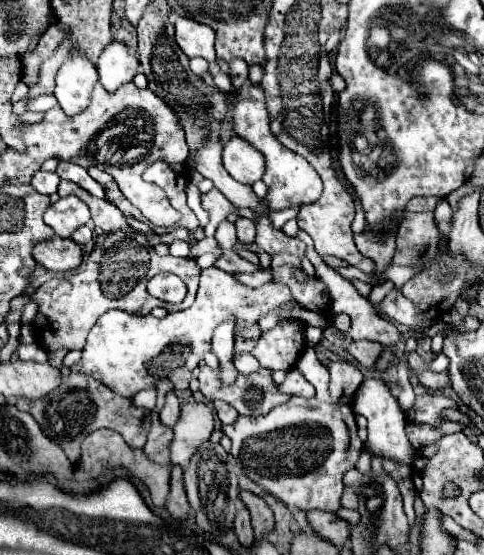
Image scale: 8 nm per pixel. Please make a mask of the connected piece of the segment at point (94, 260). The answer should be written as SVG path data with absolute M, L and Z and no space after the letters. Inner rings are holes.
M124 234L124 236L126 240L118 242L114 248L110 248L104 254L96 252L98 248L94 248L94 252L86 256L78 274L60 274L58 278L48 280L34 292L32 300L36 300L38 304L38 316L36 316L36 322L32 322L32 326L36 330L36 342L46 352L54 352L58 348L82 350L90 328L104 312L112 308L124 310L128 314L146 316L156 306L162 306L168 312L176 312L176 310L188 308L194 302L196 290L198 290L198 278L200 278L200 268L196 266L194 260L156 256L154 248L148 246L144 236L140 234ZM160 272L172 272L184 280L184 284L188 286L188 294L184 302L166 304L148 294L146 290L148 280Z

